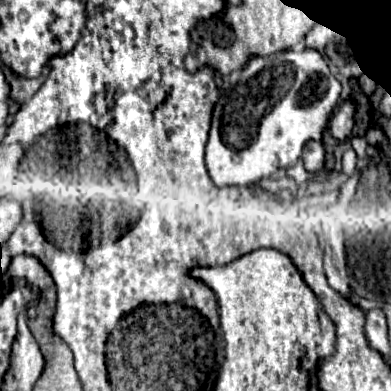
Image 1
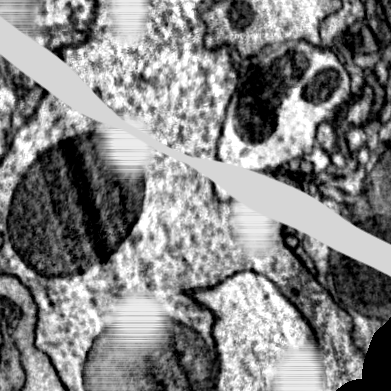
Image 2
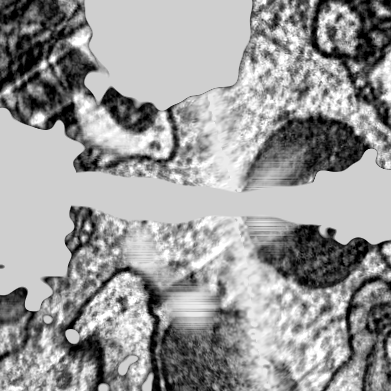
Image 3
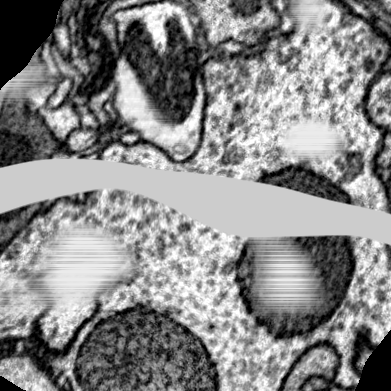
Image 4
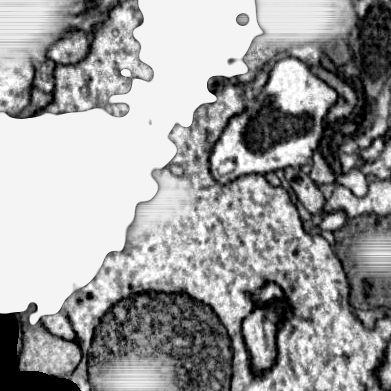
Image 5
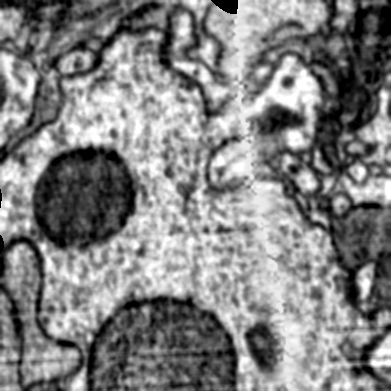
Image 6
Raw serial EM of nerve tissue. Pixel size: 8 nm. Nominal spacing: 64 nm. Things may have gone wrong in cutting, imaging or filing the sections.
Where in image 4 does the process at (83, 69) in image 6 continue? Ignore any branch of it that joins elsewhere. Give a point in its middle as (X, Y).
(383, 104)

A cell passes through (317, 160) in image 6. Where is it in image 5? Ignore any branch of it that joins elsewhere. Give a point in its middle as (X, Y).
(321, 173)

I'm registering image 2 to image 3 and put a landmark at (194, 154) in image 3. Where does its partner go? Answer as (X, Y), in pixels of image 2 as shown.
(192, 185)

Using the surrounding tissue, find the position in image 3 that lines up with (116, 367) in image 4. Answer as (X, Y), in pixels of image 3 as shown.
(196, 385)

